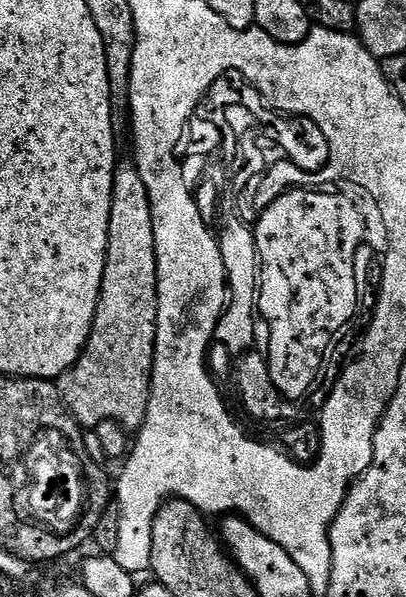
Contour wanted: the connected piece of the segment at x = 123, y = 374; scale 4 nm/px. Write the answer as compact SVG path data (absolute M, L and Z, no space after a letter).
M120 162L115 169L113 201L109 213L109 241L105 257L105 277L101 281L101 293L97 301L97 313L93 317L91 332L85 349L75 366L57 380L59 394L76 423L93 429L101 421L113 421L128 429L143 426L151 392L151 374L155 364L155 338L157 337L157 313L159 312L159 282L157 281L157 253L153 233L153 209L149 201L149 189L141 181L141 173L134 162Z

